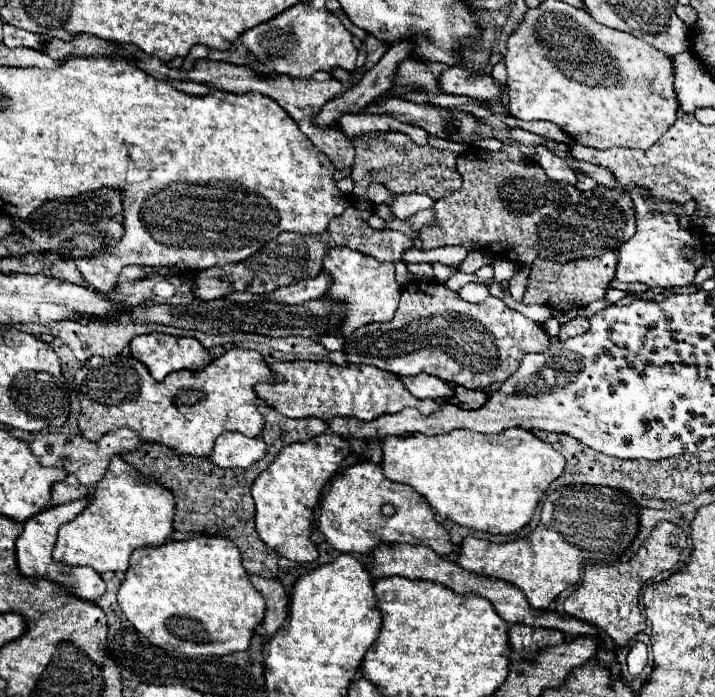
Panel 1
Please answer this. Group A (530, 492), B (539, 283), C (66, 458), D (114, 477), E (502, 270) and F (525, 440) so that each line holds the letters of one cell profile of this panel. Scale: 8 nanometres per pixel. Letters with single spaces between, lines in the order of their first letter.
A F
B
C
D
E

